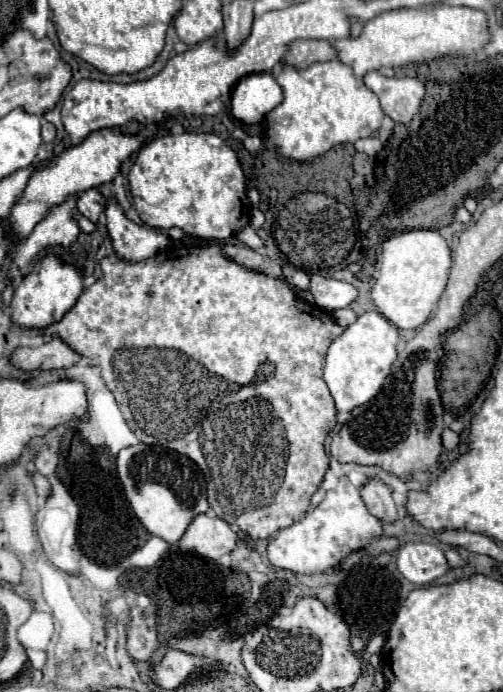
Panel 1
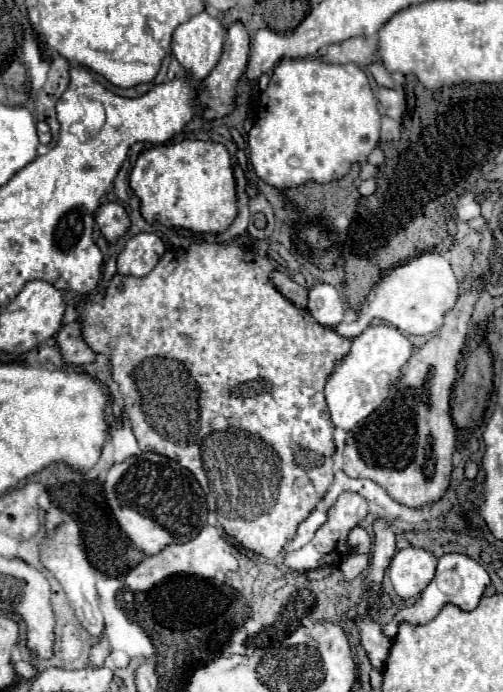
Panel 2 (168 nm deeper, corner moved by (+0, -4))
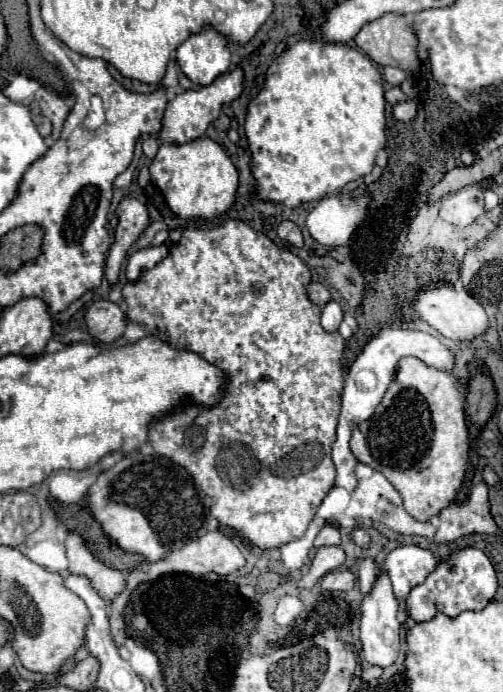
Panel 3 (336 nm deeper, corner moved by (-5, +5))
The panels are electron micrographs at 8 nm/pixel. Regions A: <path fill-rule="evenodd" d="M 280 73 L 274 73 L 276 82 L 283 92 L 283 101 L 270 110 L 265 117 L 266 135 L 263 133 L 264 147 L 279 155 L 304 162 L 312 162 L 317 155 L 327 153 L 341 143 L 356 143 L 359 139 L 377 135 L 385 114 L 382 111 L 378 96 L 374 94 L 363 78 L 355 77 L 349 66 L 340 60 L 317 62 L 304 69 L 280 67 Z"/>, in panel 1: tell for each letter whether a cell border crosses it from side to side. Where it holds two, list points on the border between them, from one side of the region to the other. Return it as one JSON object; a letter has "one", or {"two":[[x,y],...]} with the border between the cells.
{"A":"one"}

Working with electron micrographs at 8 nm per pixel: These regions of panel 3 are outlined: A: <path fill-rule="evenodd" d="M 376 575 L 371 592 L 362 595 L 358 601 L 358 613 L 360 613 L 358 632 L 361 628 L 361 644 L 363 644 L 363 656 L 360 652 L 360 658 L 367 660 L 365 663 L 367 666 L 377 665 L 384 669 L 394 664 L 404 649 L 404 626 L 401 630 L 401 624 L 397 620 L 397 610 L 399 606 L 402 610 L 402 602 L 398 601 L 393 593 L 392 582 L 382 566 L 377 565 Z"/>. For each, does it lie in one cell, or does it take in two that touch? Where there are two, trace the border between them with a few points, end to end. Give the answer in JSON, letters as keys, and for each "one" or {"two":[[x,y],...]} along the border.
{"A":"one"}

